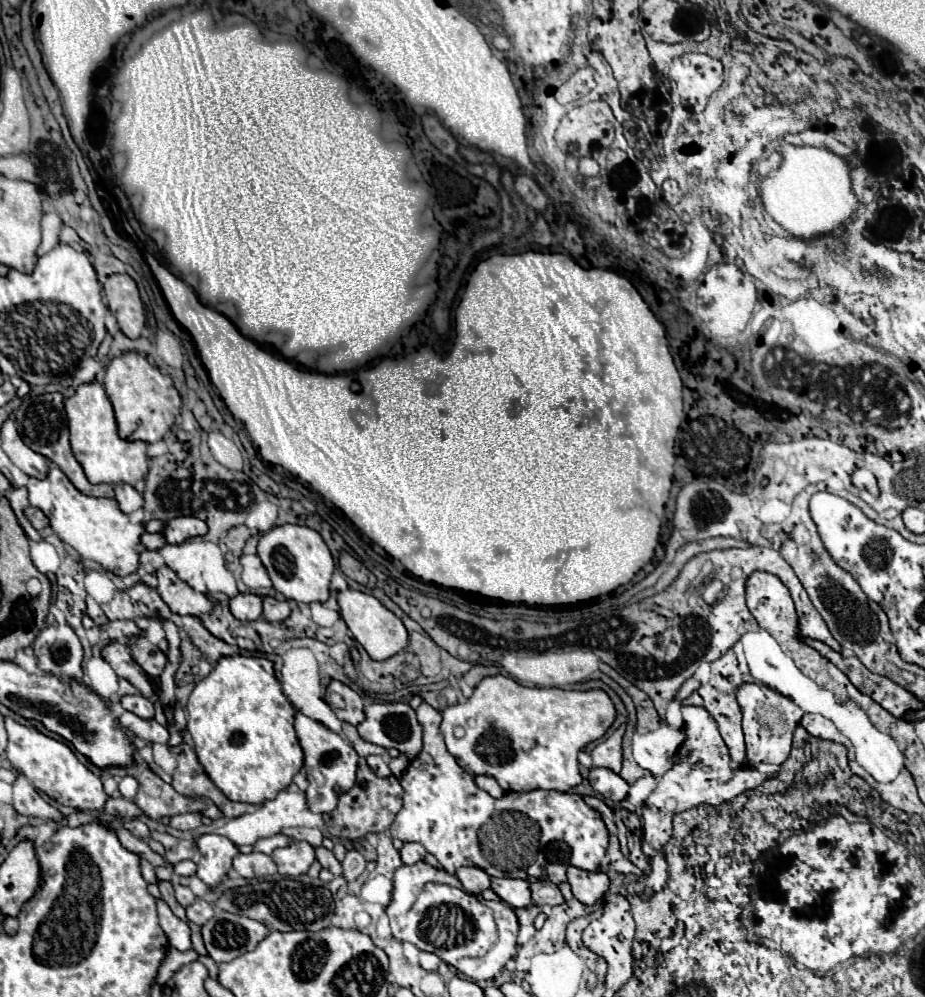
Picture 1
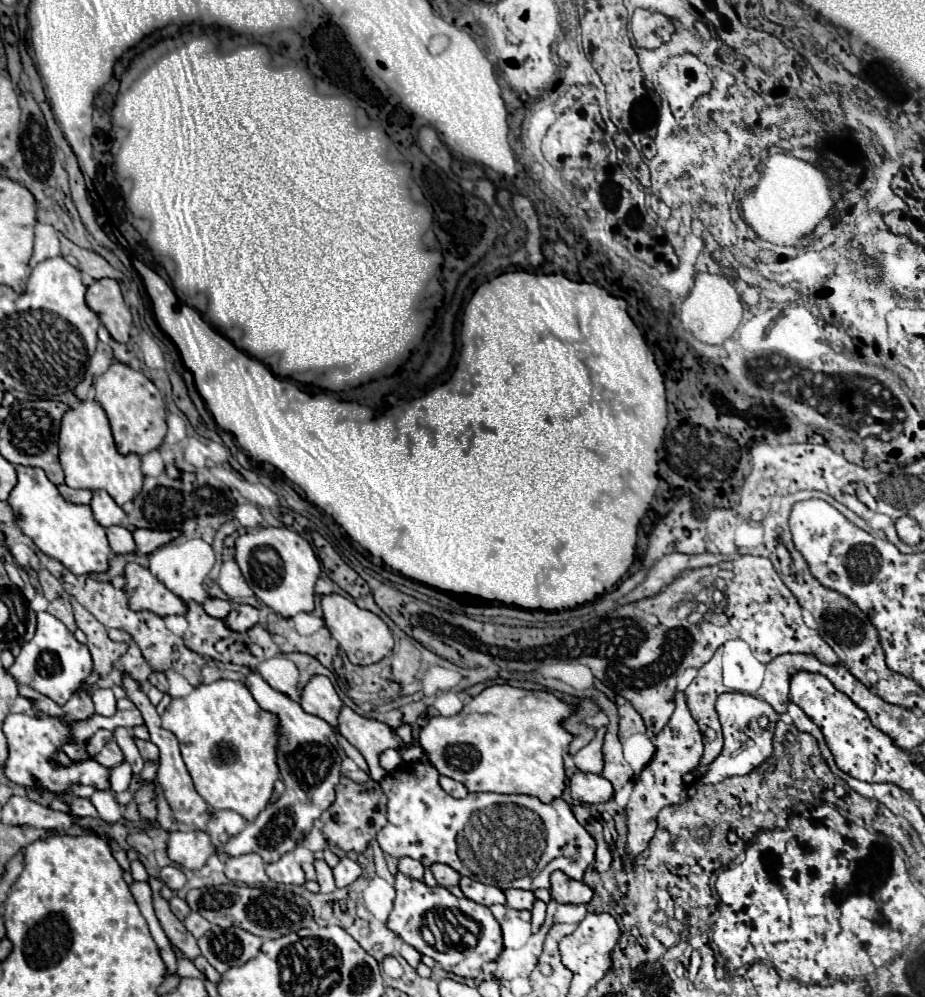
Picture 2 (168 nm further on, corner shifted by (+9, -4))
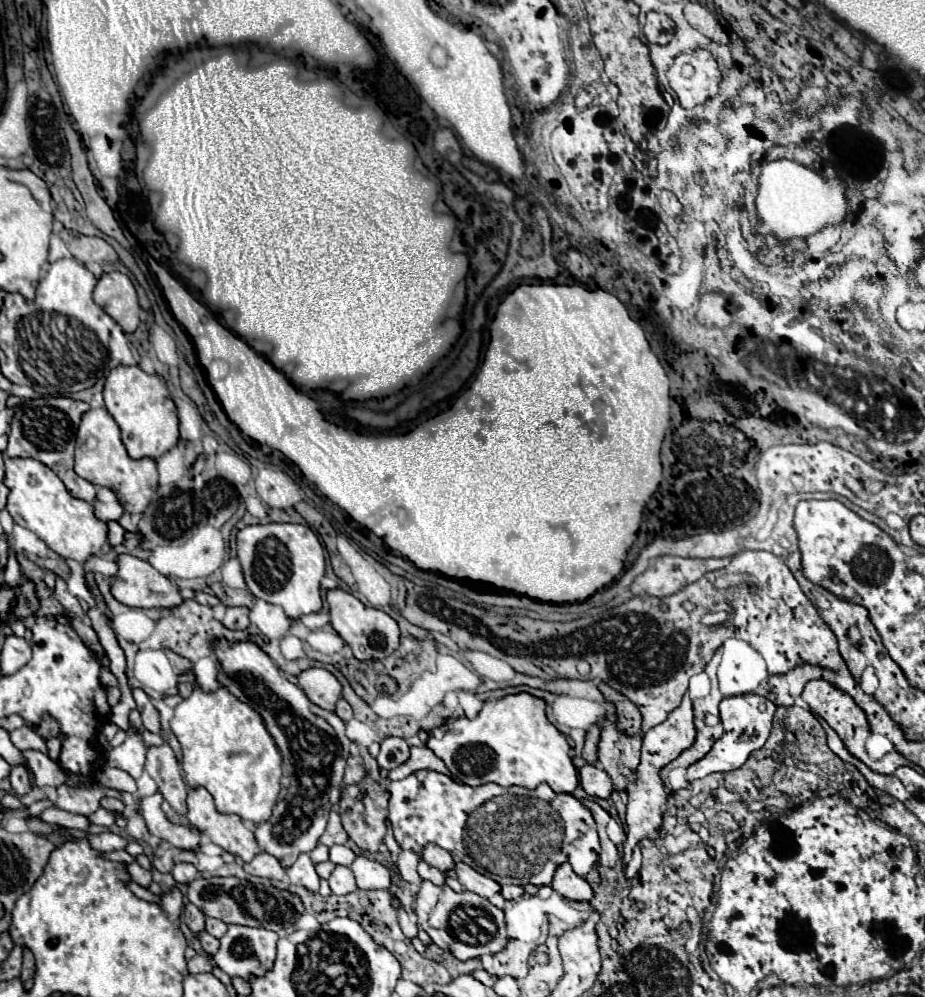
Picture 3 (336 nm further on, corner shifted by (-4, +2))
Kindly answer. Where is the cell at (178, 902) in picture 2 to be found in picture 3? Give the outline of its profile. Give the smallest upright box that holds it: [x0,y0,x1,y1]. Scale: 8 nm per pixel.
[183,904,205,934]

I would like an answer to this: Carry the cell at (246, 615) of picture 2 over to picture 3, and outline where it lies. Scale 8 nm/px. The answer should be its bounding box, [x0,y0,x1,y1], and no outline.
[223,606,249,630]

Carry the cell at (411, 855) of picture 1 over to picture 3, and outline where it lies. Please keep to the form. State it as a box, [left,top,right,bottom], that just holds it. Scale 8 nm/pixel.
[419,860,445,886]

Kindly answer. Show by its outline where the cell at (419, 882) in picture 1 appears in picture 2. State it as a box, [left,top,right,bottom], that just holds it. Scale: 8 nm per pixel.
[388,872,502,978]

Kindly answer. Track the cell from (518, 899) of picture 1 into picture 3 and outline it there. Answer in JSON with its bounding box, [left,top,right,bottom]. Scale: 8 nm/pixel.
[455,862,501,898]

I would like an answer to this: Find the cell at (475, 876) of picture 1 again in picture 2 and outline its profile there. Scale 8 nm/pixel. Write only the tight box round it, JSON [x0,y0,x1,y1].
[430,864,460,886]

